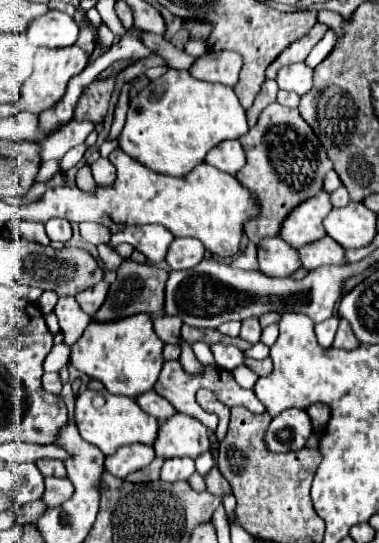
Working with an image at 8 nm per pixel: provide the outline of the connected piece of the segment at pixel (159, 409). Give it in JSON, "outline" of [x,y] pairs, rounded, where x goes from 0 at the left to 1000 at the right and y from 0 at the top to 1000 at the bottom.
{"outline":[[[385,720],[375,724],[375,731],[359,731],[359,742],[401,768],[412,768],[422,779],[433,779],[438,772],[449,772],[464,757],[454,753],[449,738],[438,738],[427,727],[417,727],[412,720]]]}

